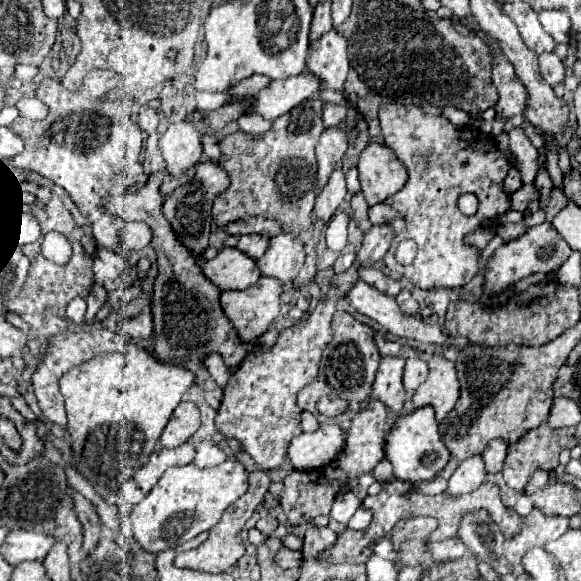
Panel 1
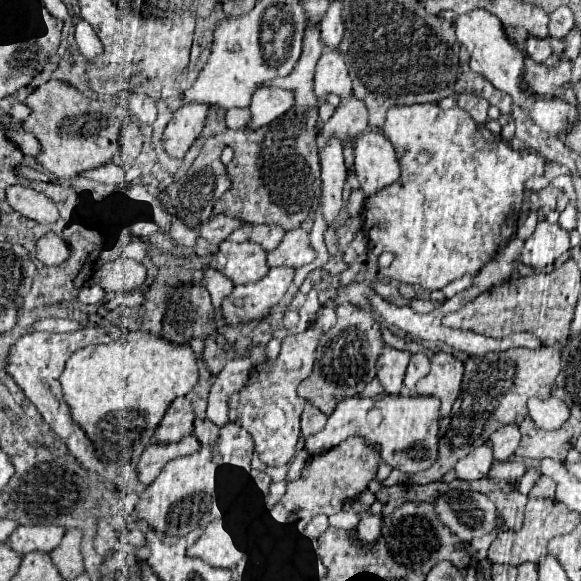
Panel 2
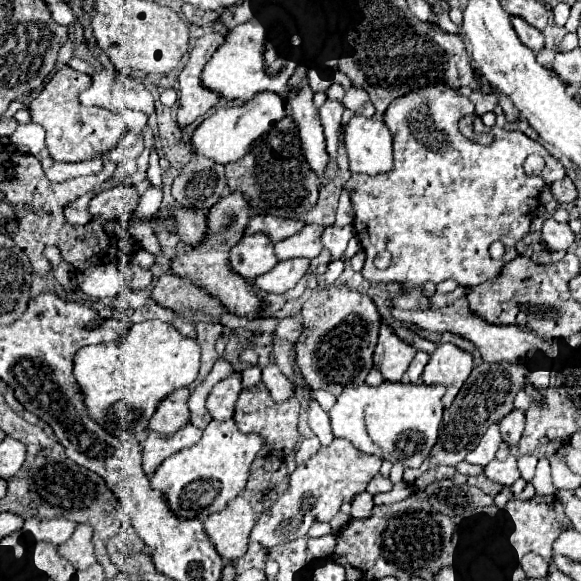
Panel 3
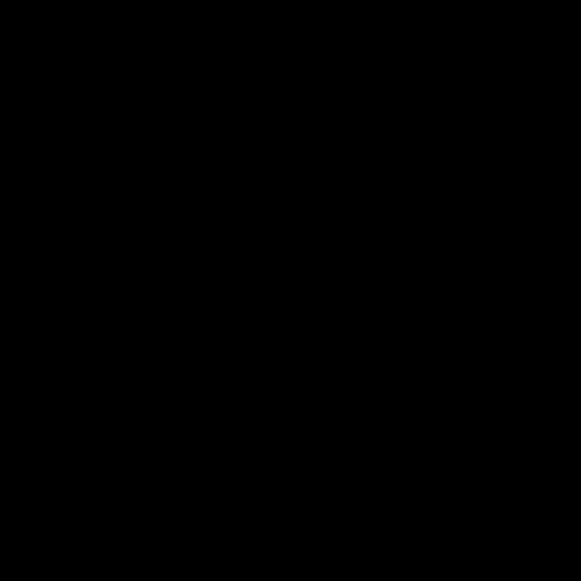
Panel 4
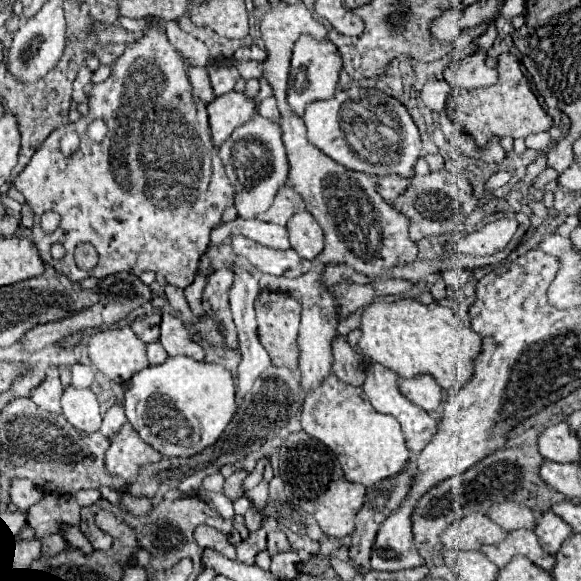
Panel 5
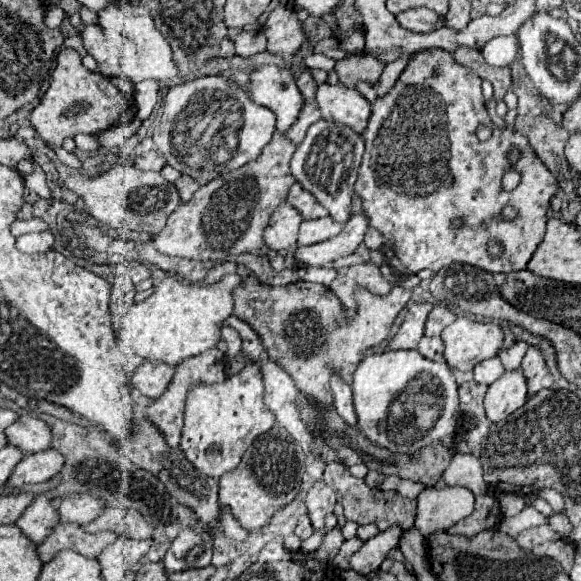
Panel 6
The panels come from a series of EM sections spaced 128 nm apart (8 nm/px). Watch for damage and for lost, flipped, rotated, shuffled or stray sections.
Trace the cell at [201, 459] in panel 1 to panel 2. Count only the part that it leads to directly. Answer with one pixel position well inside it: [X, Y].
[207, 432]

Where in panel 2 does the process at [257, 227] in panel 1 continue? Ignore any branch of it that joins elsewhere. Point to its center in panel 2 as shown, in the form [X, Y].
[215, 230]

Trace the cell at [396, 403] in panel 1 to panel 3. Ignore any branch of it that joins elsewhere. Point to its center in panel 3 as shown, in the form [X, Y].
[393, 355]

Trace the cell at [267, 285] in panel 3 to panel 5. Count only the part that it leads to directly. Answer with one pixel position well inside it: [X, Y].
[282, 262]

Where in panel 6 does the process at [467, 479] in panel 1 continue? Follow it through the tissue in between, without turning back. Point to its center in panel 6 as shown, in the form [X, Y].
[509, 392]

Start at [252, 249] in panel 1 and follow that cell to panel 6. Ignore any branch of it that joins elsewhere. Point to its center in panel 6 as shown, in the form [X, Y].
[307, 205]

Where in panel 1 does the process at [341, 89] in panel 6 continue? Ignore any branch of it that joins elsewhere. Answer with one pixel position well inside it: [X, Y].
[381, 175]

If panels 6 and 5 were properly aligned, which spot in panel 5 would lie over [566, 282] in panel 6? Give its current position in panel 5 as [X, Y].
[14, 282]

